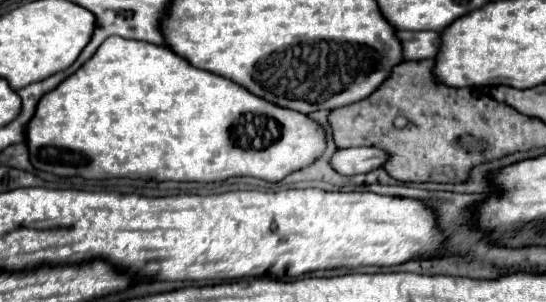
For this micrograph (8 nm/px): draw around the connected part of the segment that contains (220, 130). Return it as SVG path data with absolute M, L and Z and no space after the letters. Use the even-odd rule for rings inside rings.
M111 36L75 74L41 96L35 118L27 126L25 142L33 168L63 178L221 182L233 176L255 176L279 182L323 154L325 132L317 122L295 110L279 108L223 76L191 66L167 46Z

